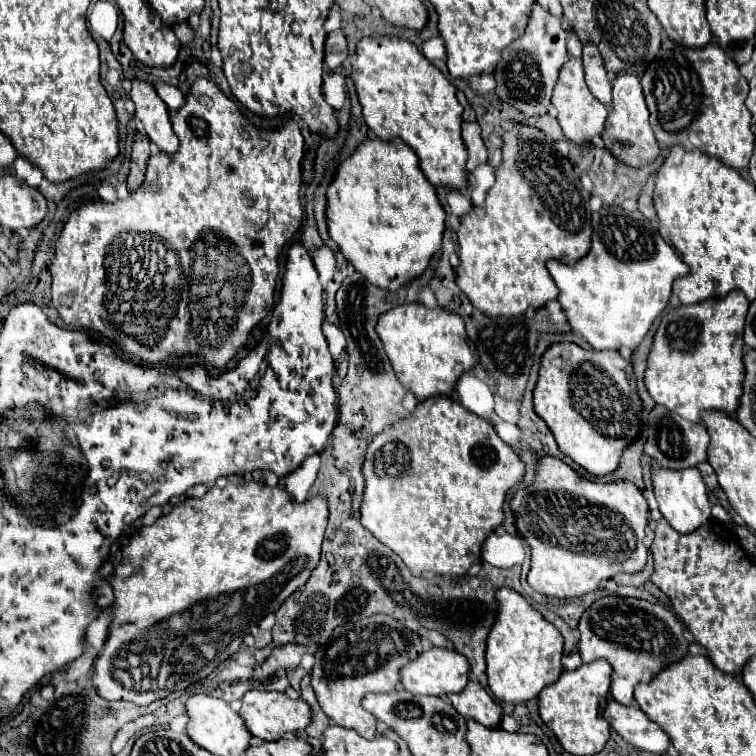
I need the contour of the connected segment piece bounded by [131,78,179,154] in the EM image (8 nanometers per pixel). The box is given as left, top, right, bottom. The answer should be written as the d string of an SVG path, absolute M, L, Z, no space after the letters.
M133 78L131 100L135 102L135 118L141 120L151 142L161 152L175 154L179 140L175 138L175 132L171 130L169 110L165 106L165 102L157 96L155 88L145 80Z

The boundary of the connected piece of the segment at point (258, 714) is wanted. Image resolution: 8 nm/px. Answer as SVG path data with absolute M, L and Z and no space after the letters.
M249 690L241 698L243 706L239 710L239 716L243 718L247 730L261 738L261 740L279 740L285 732L297 732L305 730L311 722L311 708L301 698L291 700L283 692L265 692L265 690Z

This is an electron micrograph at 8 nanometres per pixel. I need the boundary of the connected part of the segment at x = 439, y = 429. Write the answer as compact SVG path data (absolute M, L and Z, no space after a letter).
M435 396L435 398L427 398L423 402L417 404L417 408L403 418L401 422L395 422L393 426L389 426L387 430L379 432L371 444L367 446L365 452L365 462L363 462L363 478L365 478L365 490L363 490L363 502L361 502L361 524L385 546L389 546L405 564L407 568L413 570L415 576L423 576L423 574L435 574L435 576L451 576L451 578L459 578L465 576L473 566L481 564L479 556L481 556L481 542L485 542L485 538L491 534L491 528L499 526L503 522L503 502L507 496L507 490L515 484L519 484L523 480L525 474L525 464L519 460L519 456L511 450L511 446L507 446L493 430L491 422L479 418L477 414L469 412L467 408L463 408L455 398L449 396Z

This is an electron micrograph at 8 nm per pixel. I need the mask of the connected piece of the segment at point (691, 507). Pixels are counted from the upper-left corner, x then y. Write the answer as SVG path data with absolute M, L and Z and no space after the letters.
M655 460L651 462L651 482L653 492L659 502L659 510L663 518L681 534L693 532L699 526L707 524L711 518L711 504L707 500L707 486L701 478L701 472L697 468L685 468L685 470L669 470L659 466Z

